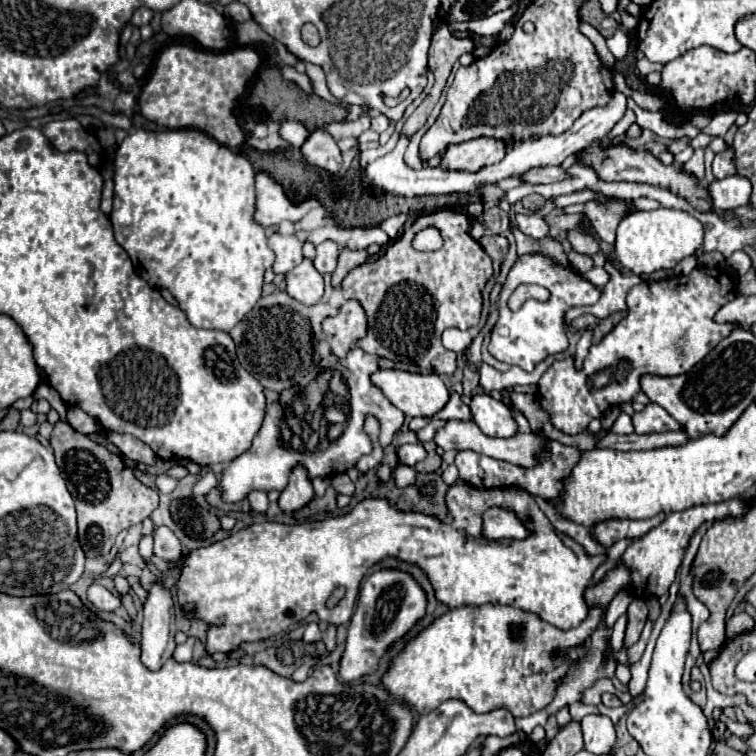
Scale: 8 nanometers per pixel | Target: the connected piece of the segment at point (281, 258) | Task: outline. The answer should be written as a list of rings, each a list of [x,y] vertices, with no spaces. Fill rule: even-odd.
[[[272,233],[268,237],[268,245],[276,255],[276,261],[272,265],[272,271],[276,275],[286,275],[290,269],[302,263],[302,241],[298,241],[294,235],[280,235]]]

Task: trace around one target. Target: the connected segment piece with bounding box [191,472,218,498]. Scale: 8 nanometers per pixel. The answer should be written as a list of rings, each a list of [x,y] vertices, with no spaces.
[[[206,472],[194,487],[191,497],[206,494],[218,485],[216,475],[213,472]]]

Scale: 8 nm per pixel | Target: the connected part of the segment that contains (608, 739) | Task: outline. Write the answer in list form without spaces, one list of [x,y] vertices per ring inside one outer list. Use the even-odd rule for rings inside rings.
[[[588,715],[582,719],[584,745],[594,755],[606,755],[616,743],[614,723],[604,715]]]

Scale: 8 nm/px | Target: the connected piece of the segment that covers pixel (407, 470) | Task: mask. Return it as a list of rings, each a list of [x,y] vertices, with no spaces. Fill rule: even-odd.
[[[397,464],[394,471],[394,483],[396,483],[396,487],[408,487],[408,485],[414,485],[414,483],[416,483],[416,469]]]

